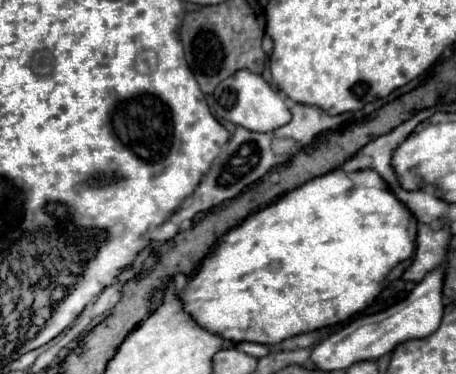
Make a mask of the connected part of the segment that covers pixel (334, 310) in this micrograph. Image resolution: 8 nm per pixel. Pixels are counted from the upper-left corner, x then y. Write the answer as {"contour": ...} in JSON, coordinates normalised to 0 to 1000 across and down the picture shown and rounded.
{"contour":[[[741,449],[741,455],[728,455],[711,471],[684,476],[671,492],[662,492],[658,503],[623,519],[610,540],[544,578],[526,604],[509,610],[496,631],[487,631],[478,658],[465,668],[465,679],[447,690],[430,738],[408,759],[395,797],[404,807],[408,834],[443,877],[452,877],[469,893],[482,893],[496,909],[610,920],[610,914],[618,914],[636,898],[649,898],[649,893],[667,893],[667,888],[684,888],[684,882],[697,882],[711,872],[732,872],[732,866],[759,861],[776,840],[803,829],[825,802],[825,791],[838,781],[842,754],[851,749],[855,727],[873,706],[895,706],[904,695],[904,642],[912,642],[912,599],[904,599],[904,578],[895,578],[895,556],[886,556],[886,545],[877,545],[877,535],[868,535],[868,524],[860,524],[860,513],[851,513],[851,497],[842,492],[842,481],[833,481],[833,471],[825,471],[825,460],[816,460],[816,455],[759,460],[759,455]]]}

